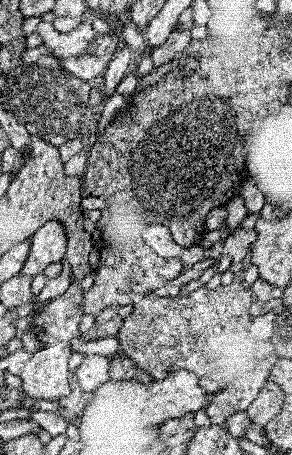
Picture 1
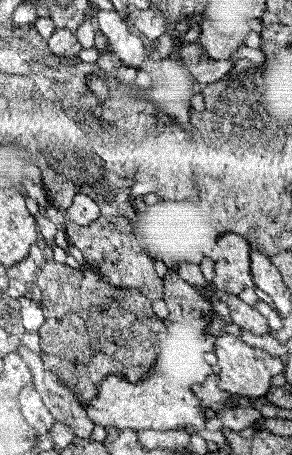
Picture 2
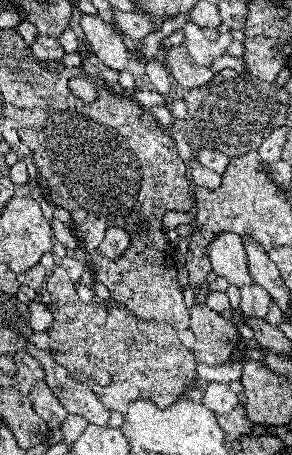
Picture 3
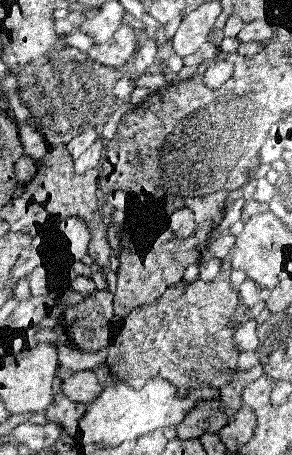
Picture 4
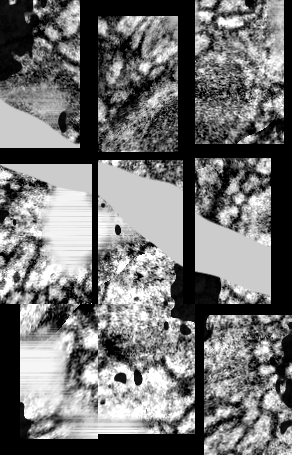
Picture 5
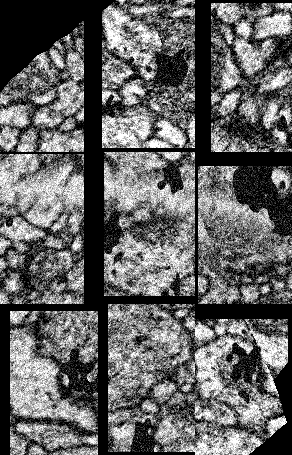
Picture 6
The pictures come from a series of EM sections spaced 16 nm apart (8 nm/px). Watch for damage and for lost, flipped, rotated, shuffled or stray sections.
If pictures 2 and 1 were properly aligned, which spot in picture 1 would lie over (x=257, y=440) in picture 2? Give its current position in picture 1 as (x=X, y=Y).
(x=36, y=443)

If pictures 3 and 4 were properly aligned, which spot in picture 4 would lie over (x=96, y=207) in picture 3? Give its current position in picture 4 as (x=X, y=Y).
(x=204, y=188)

